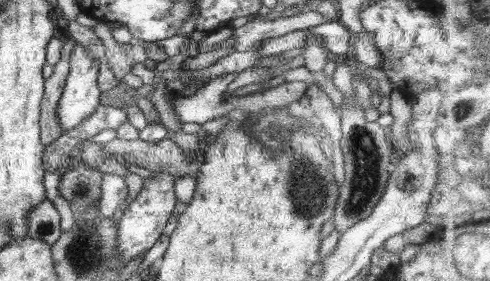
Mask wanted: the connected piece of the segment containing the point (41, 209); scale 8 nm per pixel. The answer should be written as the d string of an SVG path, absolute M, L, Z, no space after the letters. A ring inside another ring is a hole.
M46 198L29 213L29 236L39 239L48 245L60 239L60 214L54 208L54 203Z

